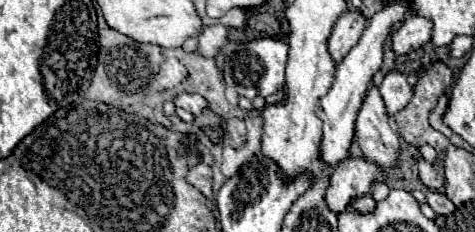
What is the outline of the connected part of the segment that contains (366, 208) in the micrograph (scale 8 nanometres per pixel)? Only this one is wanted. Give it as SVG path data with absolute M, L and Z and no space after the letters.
M365 194L363 198L353 198L347 206L347 210L355 210L355 212L361 212L361 214L367 214L371 210L375 210L377 202L371 198L371 194Z

